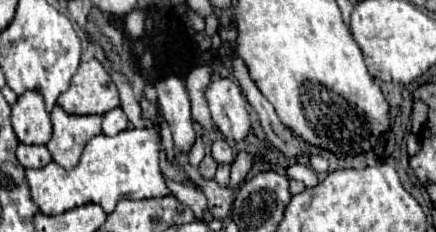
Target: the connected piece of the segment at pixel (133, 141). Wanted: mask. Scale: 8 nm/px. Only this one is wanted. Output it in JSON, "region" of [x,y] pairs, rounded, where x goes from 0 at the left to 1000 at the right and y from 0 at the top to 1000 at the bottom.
{"region":[[[356,513],[356,565],[296,547],[264,591],[213,591],[200,616],[177,720],[163,737],[144,728],[131,703],[112,703],[99,728],[62,728],[62,789],[71,806],[76,866],[103,927],[140,927],[195,875],[222,875],[241,918],[255,918],[278,858],[342,858],[392,841],[365,728],[360,573],[365,539]]]}

